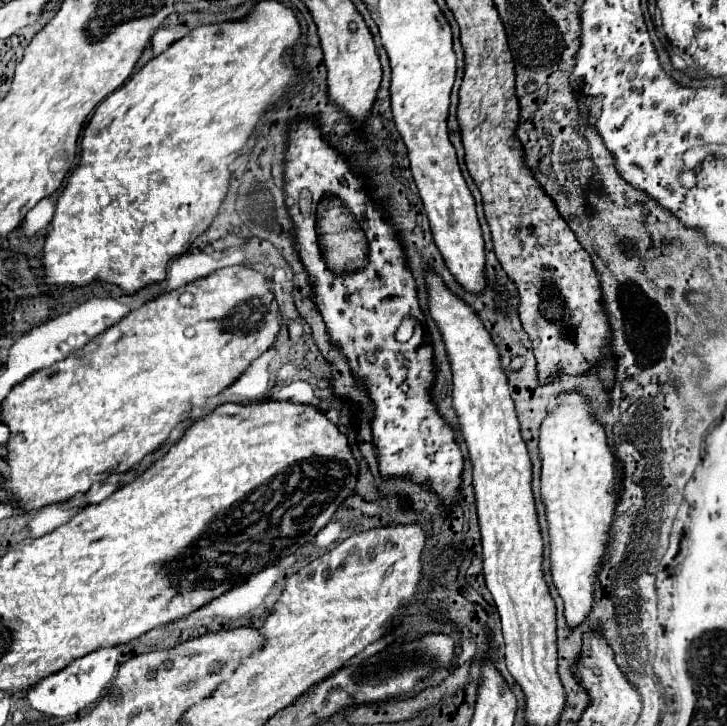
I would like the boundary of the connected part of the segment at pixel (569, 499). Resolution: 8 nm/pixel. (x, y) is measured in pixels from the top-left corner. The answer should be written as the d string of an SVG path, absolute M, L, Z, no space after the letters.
M563 392L557 396L557 408L547 414L541 426L541 496L547 508L547 520L549 520L549 536L551 536L551 572L553 582L565 602L565 618L571 628L575 628L581 618L585 618L593 608L593 580L597 578L597 568L601 568L599 560L605 554L609 528L613 522L615 512L615 500L617 494L615 486L619 484L621 476L621 464L615 460L607 446L607 438L603 432L603 426L591 418L587 412L589 404L583 402L583 396L579 392Z

